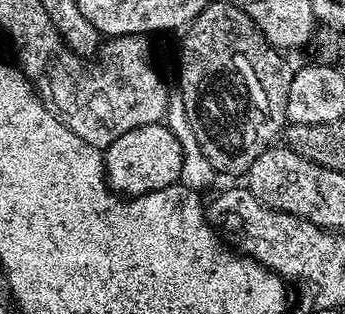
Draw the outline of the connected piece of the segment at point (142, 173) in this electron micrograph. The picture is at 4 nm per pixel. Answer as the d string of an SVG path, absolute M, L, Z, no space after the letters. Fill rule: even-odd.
M168 123L148 124L135 130L127 130L120 138L115 138L104 149L105 179L110 188L125 198L142 196L149 191L163 190L181 180L181 171L185 165L185 155L181 152L181 143L169 129ZM137 180L145 180L137 188Z

